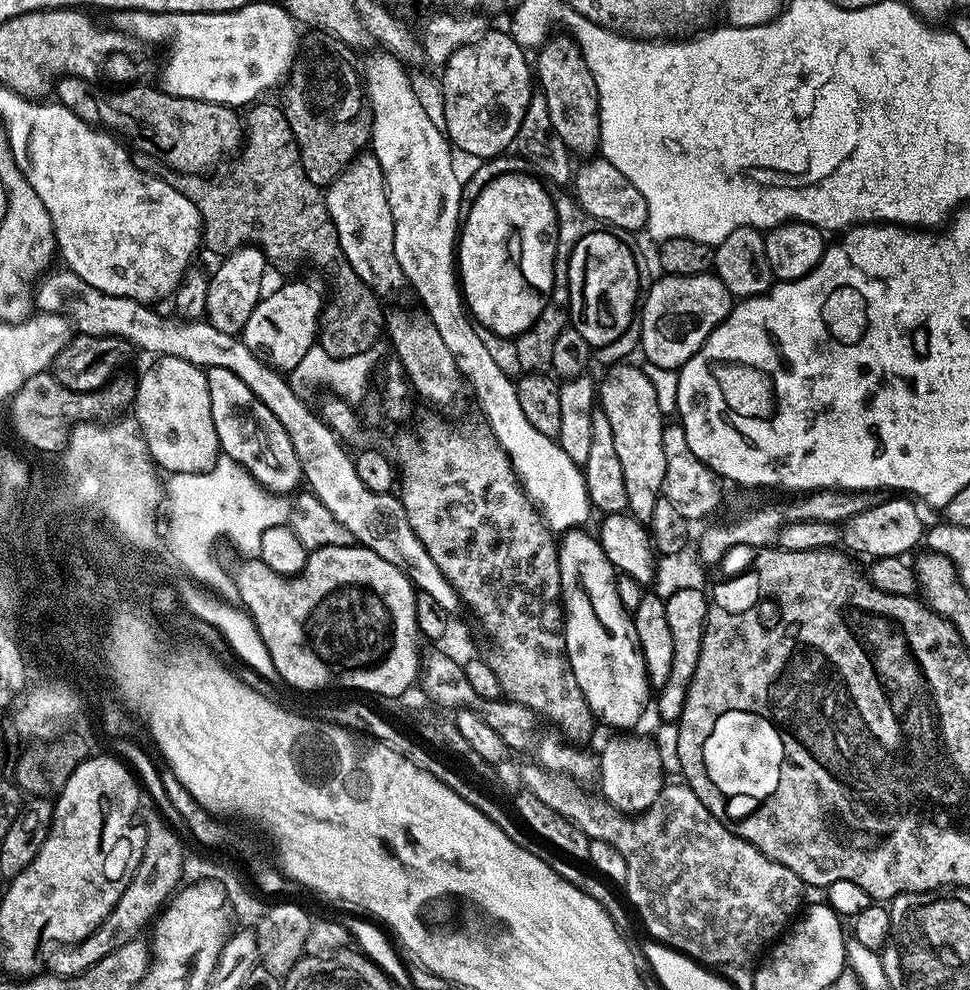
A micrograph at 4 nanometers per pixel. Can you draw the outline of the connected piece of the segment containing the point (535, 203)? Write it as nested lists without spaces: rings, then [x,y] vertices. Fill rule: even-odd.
[[[523,171],[506,173],[490,181],[470,207],[469,216],[462,220],[458,233],[458,279],[467,311],[479,327],[507,338],[521,336],[530,330],[552,295],[554,248],[549,233],[556,223],[553,197],[550,192],[548,196],[548,188],[535,175],[526,175]]]

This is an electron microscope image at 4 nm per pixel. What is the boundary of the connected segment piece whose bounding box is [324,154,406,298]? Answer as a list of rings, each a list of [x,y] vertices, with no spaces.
[[[371,154],[357,156],[348,165],[343,175],[338,177],[334,183],[327,185],[324,201],[330,218],[338,230],[338,242],[342,246],[344,256],[362,283],[381,298],[392,296],[395,292],[405,291],[406,281],[402,274],[402,266],[398,266],[398,254],[394,254],[394,218],[390,214],[388,191],[384,185],[384,175],[378,158]]]

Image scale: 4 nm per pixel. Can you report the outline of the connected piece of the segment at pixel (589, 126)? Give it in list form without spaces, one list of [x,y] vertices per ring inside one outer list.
[[[563,34],[564,36],[552,36],[549,35],[545,39],[544,43],[539,45],[538,51],[534,56],[534,76],[538,81],[538,88],[541,93],[544,94],[546,98],[546,105],[549,107],[550,122],[552,123],[552,128],[561,138],[562,142],[567,146],[568,151],[572,154],[577,154],[577,152],[588,152],[584,154],[592,154],[597,151],[598,145],[600,143],[600,103],[598,102],[598,90],[594,86],[594,74],[590,74],[590,66],[586,66],[586,58],[582,54],[582,50],[578,45],[576,45],[575,40],[572,39],[571,35]]]

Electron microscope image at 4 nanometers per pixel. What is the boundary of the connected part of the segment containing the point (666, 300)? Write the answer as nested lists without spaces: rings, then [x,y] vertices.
[[[664,274],[660,278],[661,280],[649,292],[647,289],[646,295],[642,300],[642,307],[638,312],[640,348],[644,351],[645,357],[643,359],[647,363],[659,368],[679,370],[704,345],[708,335],[728,317],[729,312],[732,311],[734,297],[728,291],[728,287],[714,274],[699,276],[672,276]]]

